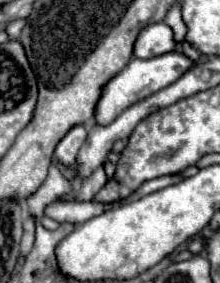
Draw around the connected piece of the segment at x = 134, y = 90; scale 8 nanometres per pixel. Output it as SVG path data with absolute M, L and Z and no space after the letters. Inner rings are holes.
M165 53L165 55L157 55L157 57L151 57L151 59L131 59L127 63L127 67L117 73L107 85L105 85L105 91L97 103L97 111L95 111L95 121L99 125L107 125L111 123L121 111L125 111L129 105L149 97L151 93L175 83L183 73L187 73L189 69L193 67L193 61L183 55L183 53Z

